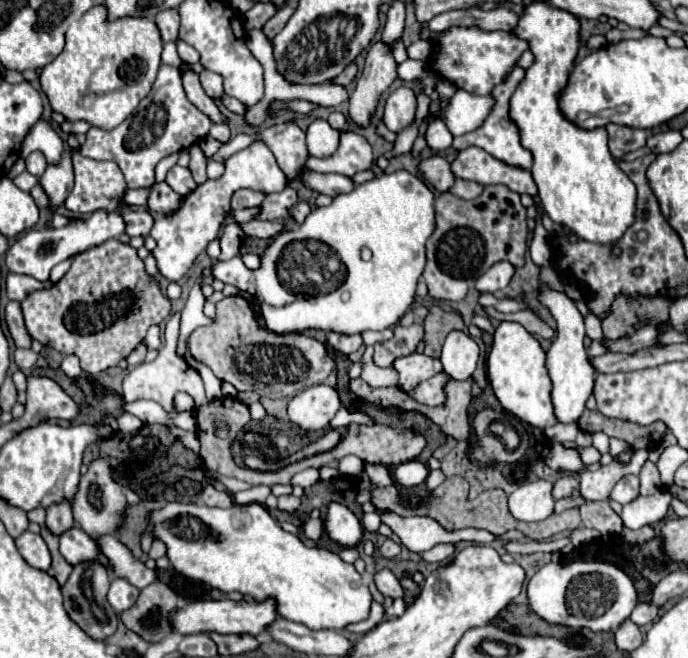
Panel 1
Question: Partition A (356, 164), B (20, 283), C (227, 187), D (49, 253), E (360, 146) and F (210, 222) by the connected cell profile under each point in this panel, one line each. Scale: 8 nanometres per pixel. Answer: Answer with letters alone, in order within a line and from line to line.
A E
B
C F
D

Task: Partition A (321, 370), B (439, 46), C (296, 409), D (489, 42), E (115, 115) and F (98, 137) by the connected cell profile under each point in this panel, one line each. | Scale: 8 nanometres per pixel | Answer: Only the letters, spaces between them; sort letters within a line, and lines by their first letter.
A
B D
C
E
F

